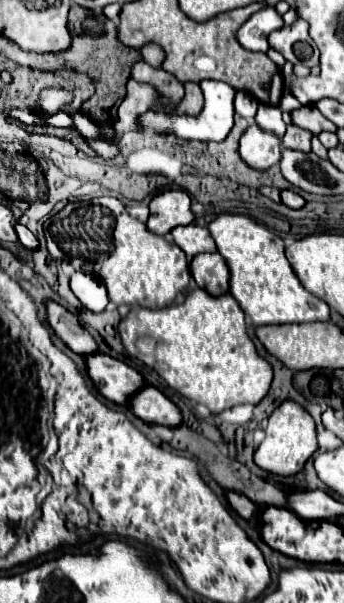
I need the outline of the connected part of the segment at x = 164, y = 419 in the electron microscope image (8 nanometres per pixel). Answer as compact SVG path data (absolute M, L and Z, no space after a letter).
M153 385L141 387L141 391L129 399L129 409L145 423L159 423L165 427L181 425L179 409Z

